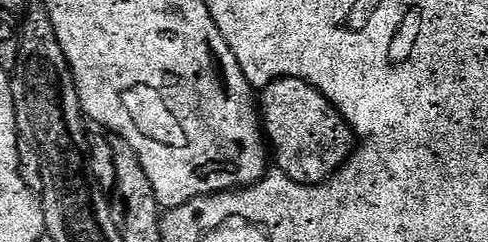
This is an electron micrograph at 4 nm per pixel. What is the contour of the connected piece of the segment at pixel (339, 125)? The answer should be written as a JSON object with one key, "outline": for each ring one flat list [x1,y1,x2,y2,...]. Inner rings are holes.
{"outline":[[280,77,275,79,269,85,266,85,264,89,259,93,259,116,263,126,264,136,267,138,268,144,271,146,271,157,277,160,276,168,282,173,286,173,287,176,295,183,303,183,304,185,318,185,321,181,328,181,346,161,349,160,349,156,353,154,355,148,355,138,353,136,353,128,343,119,343,115,339,110,332,105,328,99,315,87,311,87,311,83,307,83,303,79,295,79,294,77]]}

